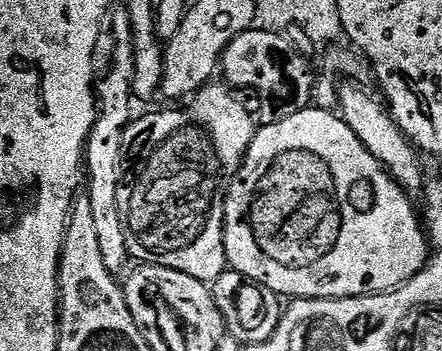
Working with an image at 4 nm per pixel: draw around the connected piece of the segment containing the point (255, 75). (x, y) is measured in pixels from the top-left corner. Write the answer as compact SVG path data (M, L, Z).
M253 27L245 29L232 43L226 45L220 58L220 73L223 73L225 84L235 90L251 89L258 97L263 97L270 105L275 105L279 114L296 113L311 104L316 78L310 74L306 61L278 34L278 31L258 30Z

